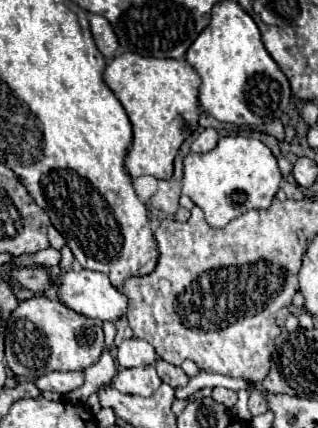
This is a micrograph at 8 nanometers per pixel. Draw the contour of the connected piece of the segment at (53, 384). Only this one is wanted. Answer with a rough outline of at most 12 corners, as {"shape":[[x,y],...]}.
{"shape":[[50,372],[36,380],[46,392],[72,392],[84,384],[82,372]]}

